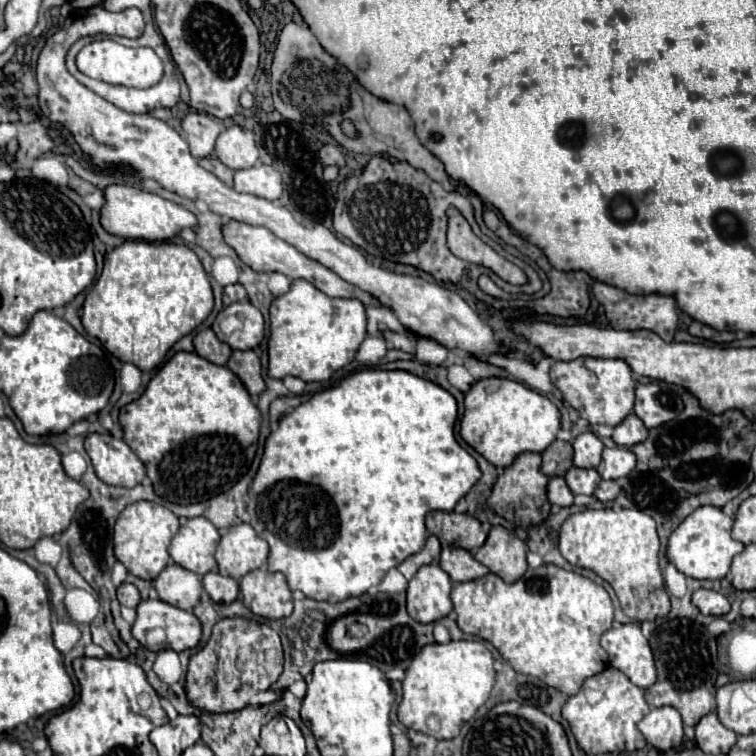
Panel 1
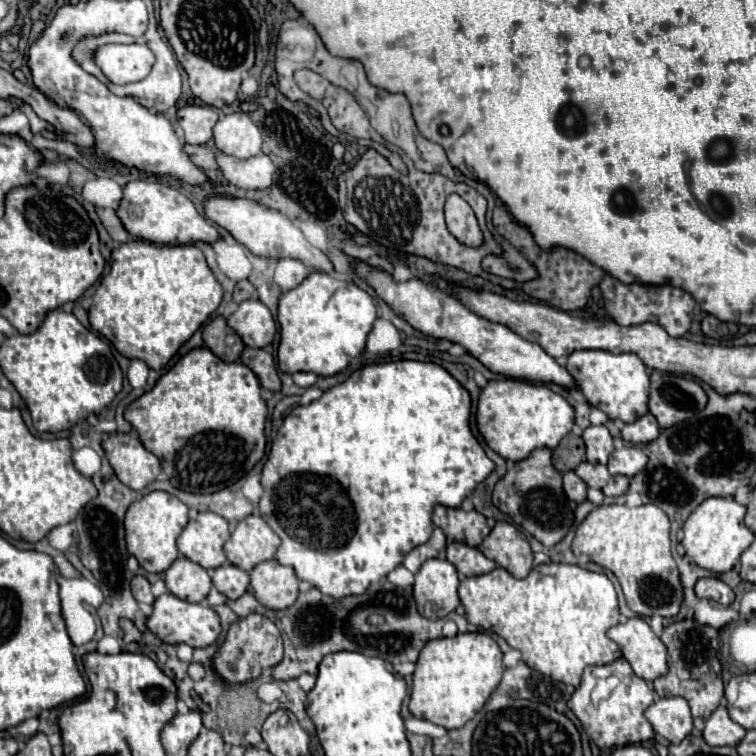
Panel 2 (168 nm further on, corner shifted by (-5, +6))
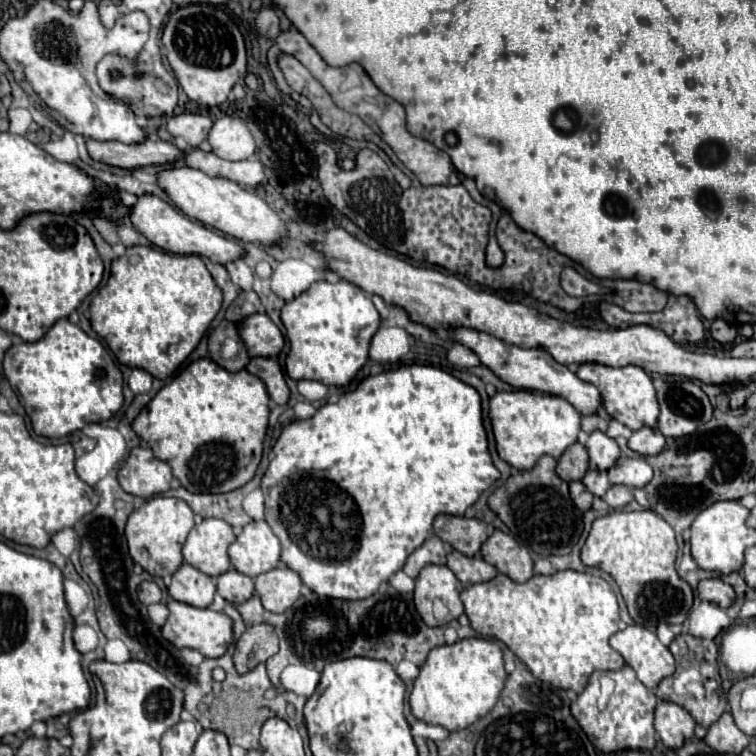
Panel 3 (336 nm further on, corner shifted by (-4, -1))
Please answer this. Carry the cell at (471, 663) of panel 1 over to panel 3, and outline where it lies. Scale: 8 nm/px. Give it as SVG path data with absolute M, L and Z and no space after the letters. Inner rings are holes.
M481 637L461 639L453 645L441 645L429 651L421 673L415 679L409 705L417 719L441 725L449 731L459 731L473 725L495 707L505 679L503 653L495 641Z

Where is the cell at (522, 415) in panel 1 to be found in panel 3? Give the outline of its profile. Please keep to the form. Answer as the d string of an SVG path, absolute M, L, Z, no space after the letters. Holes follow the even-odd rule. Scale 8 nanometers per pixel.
M503 391L491 397L489 417L497 441L497 453L515 469L531 469L541 455L559 459L577 441L581 413L563 397L537 391Z

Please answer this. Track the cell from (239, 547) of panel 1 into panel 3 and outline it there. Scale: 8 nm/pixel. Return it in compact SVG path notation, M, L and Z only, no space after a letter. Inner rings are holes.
M251 521L229 547L231 565L249 577L257 577L277 567L281 545L267 521Z

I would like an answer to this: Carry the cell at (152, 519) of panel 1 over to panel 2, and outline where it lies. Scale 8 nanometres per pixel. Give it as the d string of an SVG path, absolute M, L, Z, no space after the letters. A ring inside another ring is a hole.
M150 492L128 506L124 516L126 548L146 572L164 572L176 558L176 538L188 524L188 506L168 492Z

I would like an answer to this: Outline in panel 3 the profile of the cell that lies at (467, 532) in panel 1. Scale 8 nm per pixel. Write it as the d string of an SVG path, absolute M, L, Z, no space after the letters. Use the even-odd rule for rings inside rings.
M441 514L433 523L434 533L454 550L473 557L487 539L487 523L479 519Z

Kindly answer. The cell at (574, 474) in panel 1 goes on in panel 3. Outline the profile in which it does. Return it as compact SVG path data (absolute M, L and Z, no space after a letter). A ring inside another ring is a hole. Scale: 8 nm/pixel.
M587 471L587 475L583 477L583 485L597 497L603 497L611 487L605 471Z

